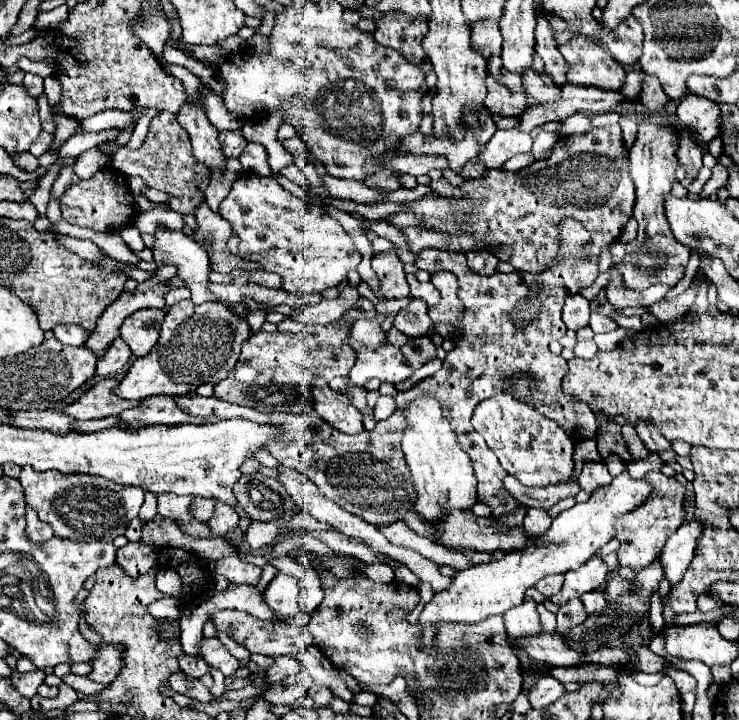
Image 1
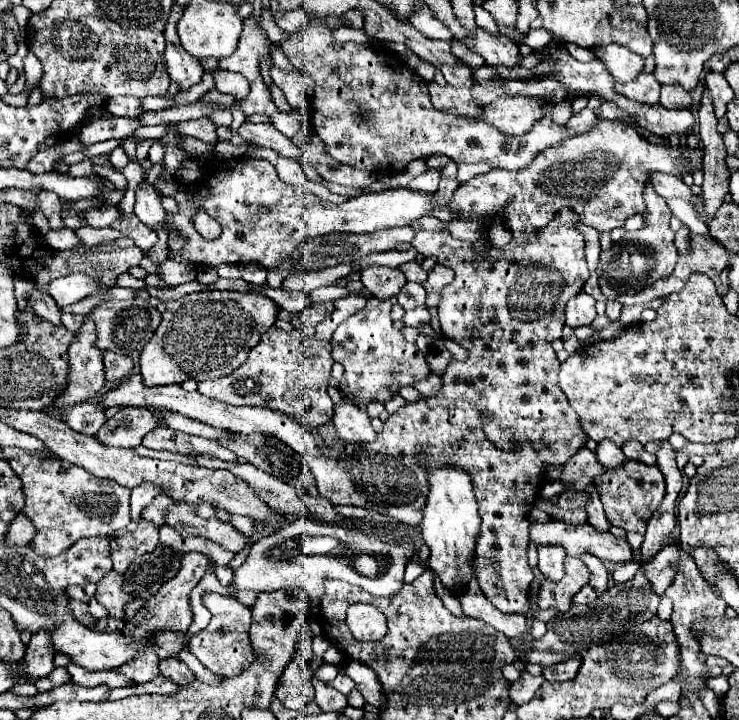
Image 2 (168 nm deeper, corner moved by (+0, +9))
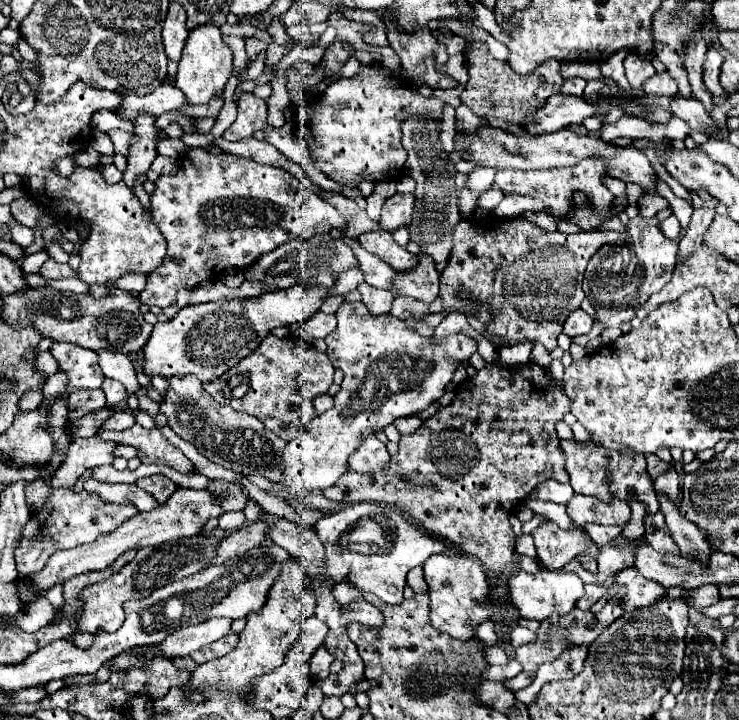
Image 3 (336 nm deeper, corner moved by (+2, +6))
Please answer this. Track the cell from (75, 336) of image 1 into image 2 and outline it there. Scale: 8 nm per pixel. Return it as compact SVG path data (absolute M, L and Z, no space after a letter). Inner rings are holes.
M33 289L29 303L31 303L33 311L35 311L39 317L51 321L53 325L61 325L61 323L59 323L59 321L61 321L61 311L59 311L57 303L53 301L53 297L47 295L47 291L43 291L43 289Z

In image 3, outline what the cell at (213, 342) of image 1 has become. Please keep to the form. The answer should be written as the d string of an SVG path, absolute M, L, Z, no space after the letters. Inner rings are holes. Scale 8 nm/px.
M321 274L313 280L297 282L287 290L267 292L257 298L221 298L217 302L183 306L171 320L157 322L153 326L151 338L143 348L143 374L149 378L193 374L203 384L209 384L249 356L273 328L305 322L311 314L315 314L333 282L335 276Z

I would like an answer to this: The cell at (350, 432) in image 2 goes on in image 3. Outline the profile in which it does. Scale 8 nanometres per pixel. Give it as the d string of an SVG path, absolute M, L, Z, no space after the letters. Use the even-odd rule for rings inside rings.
M363 436L359 448L349 456L349 468L355 472L373 472L375 468L381 468L389 462L389 452L385 444L375 436Z

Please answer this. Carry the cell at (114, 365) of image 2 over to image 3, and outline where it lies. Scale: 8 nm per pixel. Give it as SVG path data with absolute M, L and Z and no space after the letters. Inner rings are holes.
M105 378L101 388L103 388L103 392L105 392L109 404L119 404L119 402L127 396L125 386L123 386L121 382L117 382L117 380L111 380L111 378Z

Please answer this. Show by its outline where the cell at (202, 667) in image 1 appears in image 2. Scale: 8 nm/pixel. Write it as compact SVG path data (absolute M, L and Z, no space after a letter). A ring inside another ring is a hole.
M197 551L195 553L187 553L187 557L183 557L181 571L171 581L167 581L159 589L157 595L153 595L147 601L145 609L137 611L137 617L125 625L123 635L131 635L131 637L135 637L135 641L141 641L143 637L149 637L155 631L165 631L165 629L169 629L169 631L175 631L175 629L177 631L185 631L185 629L189 629L189 625L193 621L193 613L191 613L191 607L189 607L189 593L203 579L203 575L209 569L209 565L211 565L211 557L209 555L197 553Z

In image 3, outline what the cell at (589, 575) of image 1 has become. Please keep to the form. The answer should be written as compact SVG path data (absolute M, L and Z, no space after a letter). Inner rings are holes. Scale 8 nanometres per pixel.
M539 570L537 574L531 572L517 572L511 580L511 602L519 608L521 618L529 620L545 620L553 614L567 614L575 608L575 602L585 594L583 580L575 572L549 572Z

